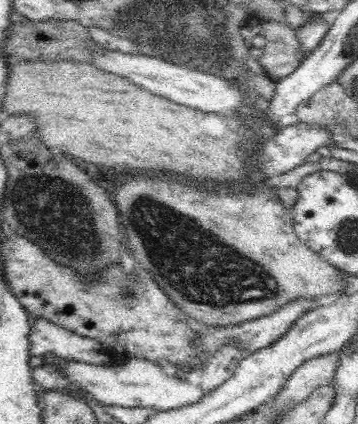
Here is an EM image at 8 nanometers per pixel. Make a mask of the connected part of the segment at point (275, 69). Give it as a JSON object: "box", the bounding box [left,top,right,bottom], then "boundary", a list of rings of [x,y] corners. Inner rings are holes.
{"box":[258,19,307,82],"boundary":[[[269,19],[262,23],[261,34],[267,40],[258,63],[267,77],[277,82],[294,72],[294,69],[307,57],[300,46],[297,32],[290,25]]]}

